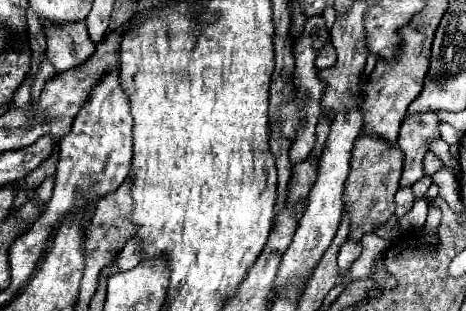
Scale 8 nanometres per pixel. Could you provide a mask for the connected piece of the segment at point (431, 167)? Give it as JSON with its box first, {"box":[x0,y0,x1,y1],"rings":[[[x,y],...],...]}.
{"box":[424,151,442,177],"rings":[[[428,151],[426,153],[426,157],[424,157],[424,175],[428,175],[428,177],[432,177],[436,171],[440,171],[442,169],[442,165],[440,165],[440,159],[438,157],[434,157],[434,153],[432,151]]]}

